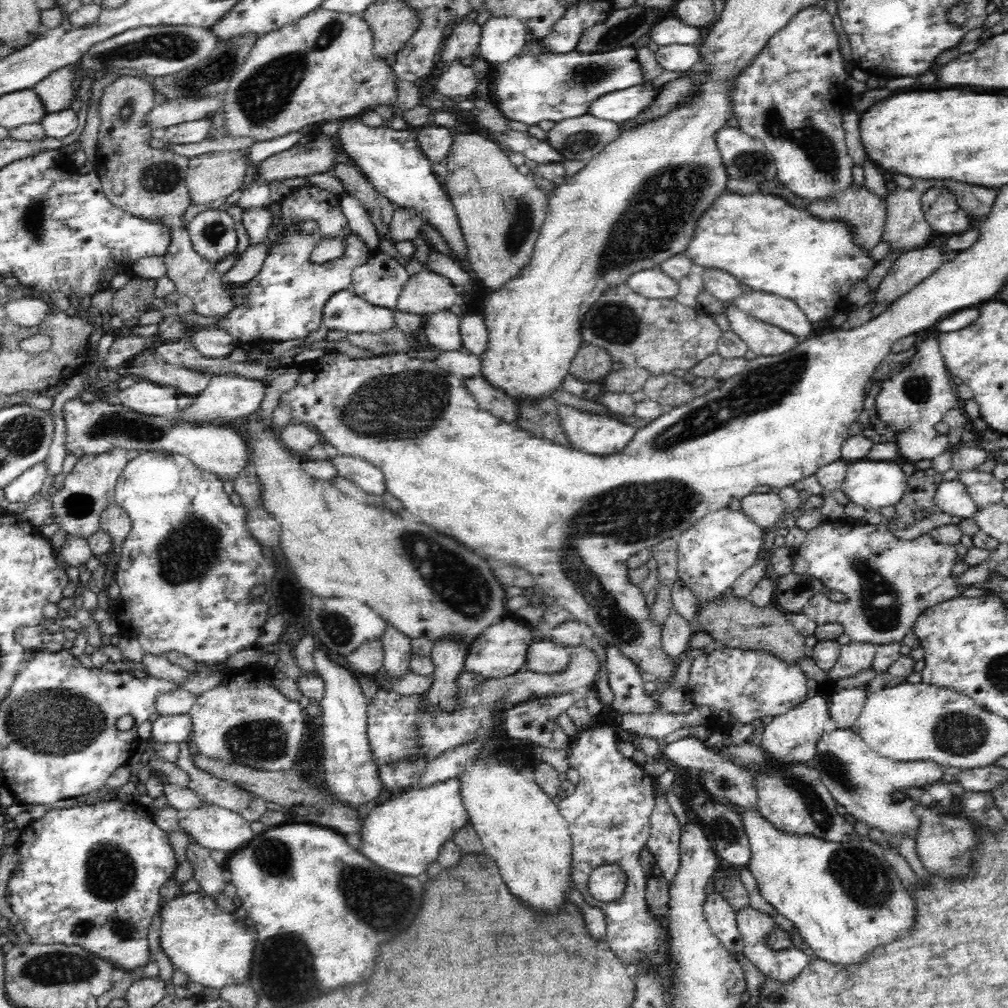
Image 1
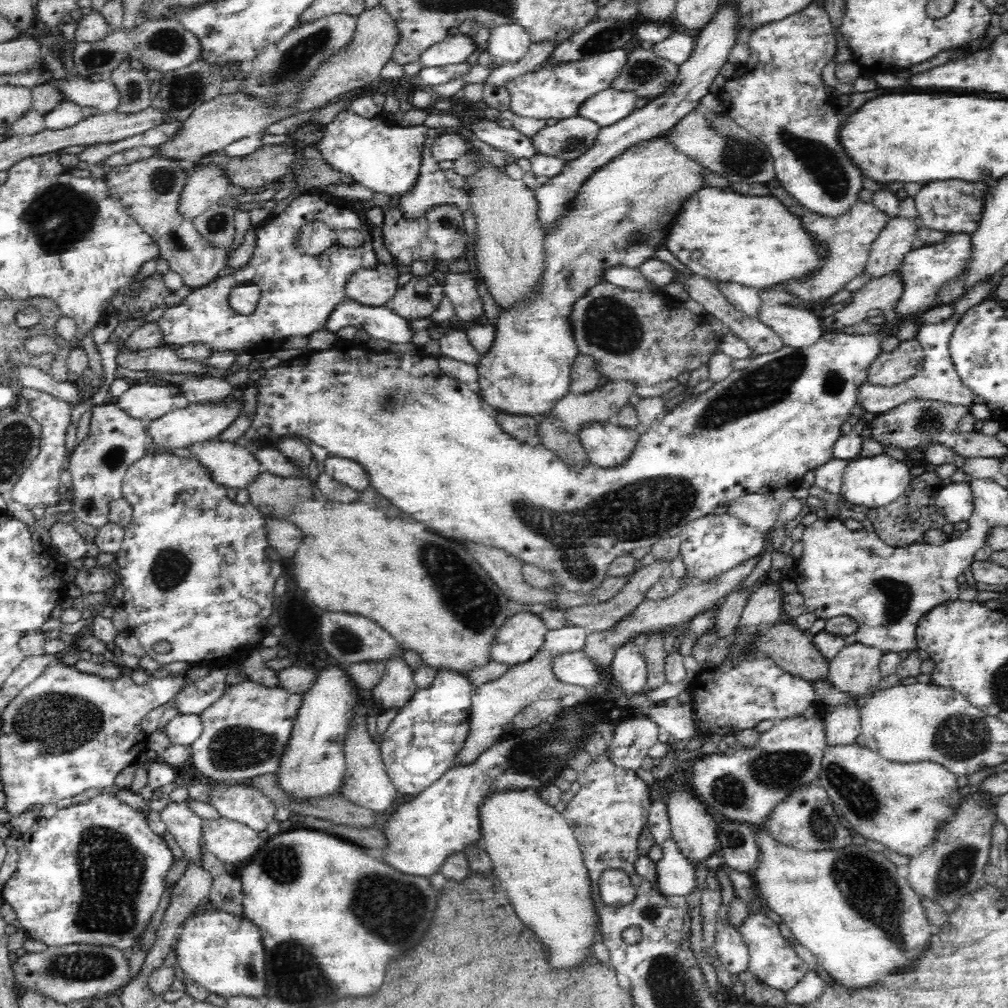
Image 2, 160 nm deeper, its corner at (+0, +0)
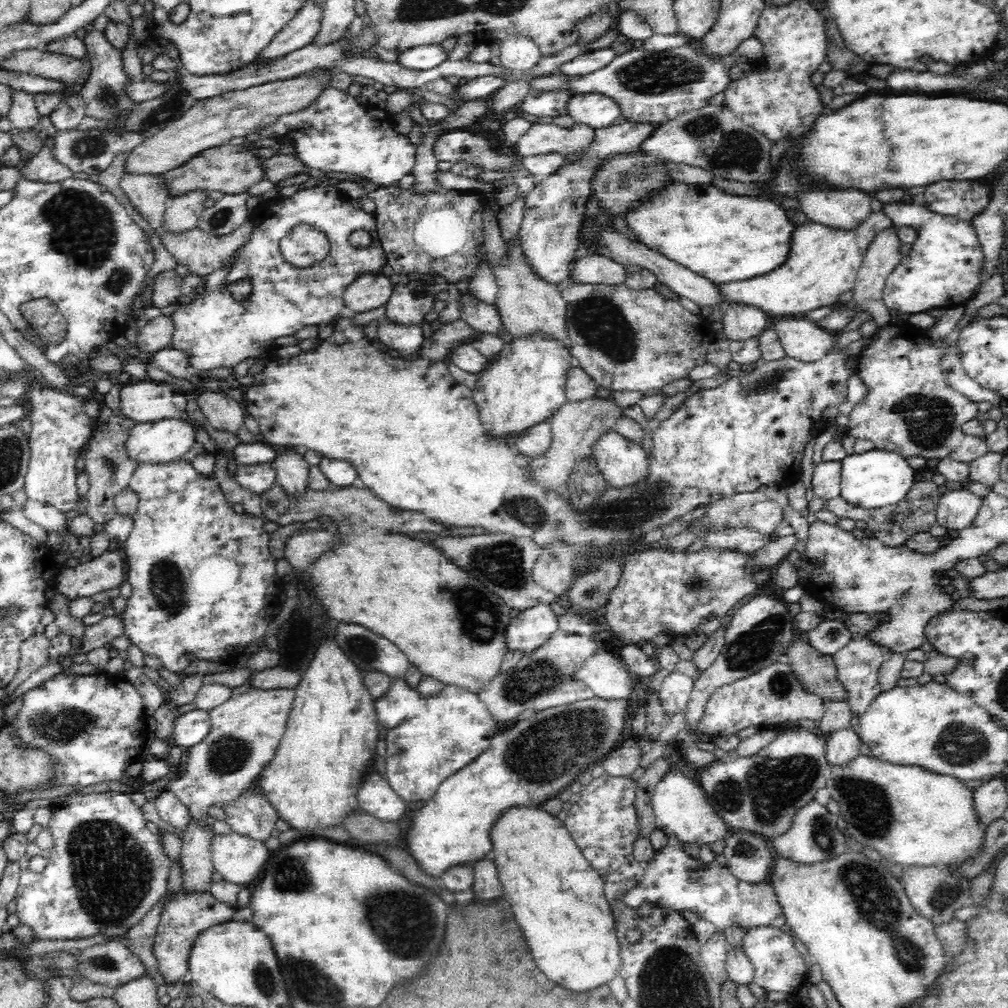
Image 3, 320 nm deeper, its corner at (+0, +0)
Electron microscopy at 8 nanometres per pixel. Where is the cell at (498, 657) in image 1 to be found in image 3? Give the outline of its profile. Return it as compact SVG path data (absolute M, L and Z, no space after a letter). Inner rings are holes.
M548 604L526 608L515 616L506 627L507 650L531 653L548 641L557 632L558 616Z

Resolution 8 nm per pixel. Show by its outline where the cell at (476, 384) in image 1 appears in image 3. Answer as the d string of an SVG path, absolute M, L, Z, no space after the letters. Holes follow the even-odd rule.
M548 422L532 425L531 428L520 430L513 438L515 447L533 460L542 456L552 444L552 428Z

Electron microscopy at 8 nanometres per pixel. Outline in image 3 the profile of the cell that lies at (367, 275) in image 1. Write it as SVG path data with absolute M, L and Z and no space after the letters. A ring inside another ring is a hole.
M362 273L362 276L351 281L343 291L345 306L353 313L368 312L372 308L384 306L394 287L389 277L382 273Z

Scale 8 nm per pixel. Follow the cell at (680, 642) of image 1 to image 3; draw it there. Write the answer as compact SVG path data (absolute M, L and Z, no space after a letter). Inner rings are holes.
M677 669L664 678L658 691L666 721L676 712L684 713L687 710L694 683L692 678L680 673Z

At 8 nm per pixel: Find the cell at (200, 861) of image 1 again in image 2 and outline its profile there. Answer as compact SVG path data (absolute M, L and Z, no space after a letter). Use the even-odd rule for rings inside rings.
M170 801L170 804L161 810L161 819L166 823L168 833L184 850L186 860L194 860L201 864L200 842L203 818L198 816L186 802Z

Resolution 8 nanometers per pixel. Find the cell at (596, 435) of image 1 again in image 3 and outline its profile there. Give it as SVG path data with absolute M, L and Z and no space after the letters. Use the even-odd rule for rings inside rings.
M614 430L600 434L591 445L591 457L608 486L630 486L645 475L647 463L644 448Z

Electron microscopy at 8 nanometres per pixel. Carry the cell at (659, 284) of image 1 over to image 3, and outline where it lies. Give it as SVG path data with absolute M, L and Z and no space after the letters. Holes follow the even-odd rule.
M602 255L586 256L576 262L574 268L574 279L578 284L623 284L625 274L623 264Z

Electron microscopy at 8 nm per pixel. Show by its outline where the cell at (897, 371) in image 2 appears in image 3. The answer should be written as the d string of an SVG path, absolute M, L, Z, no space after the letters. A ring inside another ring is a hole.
M887 323L878 327L871 336L871 342L862 348L858 357L857 374L869 390L869 398L865 403L854 405L849 415L850 420L844 428L844 435L870 440L876 449L897 452L904 458L922 456L925 459L942 460L943 457L950 457L952 460L971 463L990 451L986 438L969 436L962 431L962 426L978 413L977 404L948 387L939 369L942 353L927 338L926 330L908 323L898 326Z

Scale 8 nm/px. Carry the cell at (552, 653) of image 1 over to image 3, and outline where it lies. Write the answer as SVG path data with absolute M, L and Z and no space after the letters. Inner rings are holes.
M602 647L587 657L571 678L586 684L596 697L606 700L630 698L638 684L638 676L630 672L628 665Z

